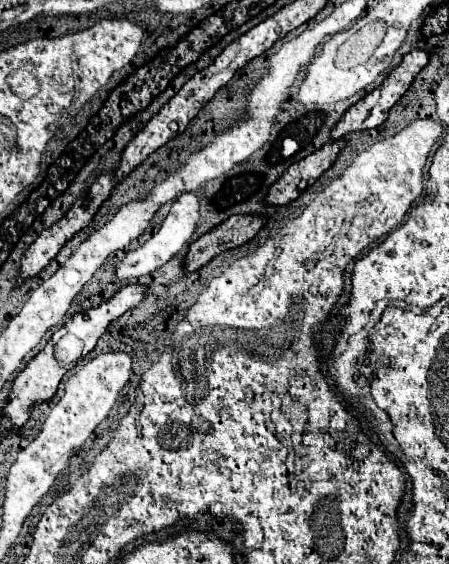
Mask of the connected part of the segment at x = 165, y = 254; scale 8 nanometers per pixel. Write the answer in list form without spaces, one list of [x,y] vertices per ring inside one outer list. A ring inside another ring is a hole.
[[[183,193],[181,197],[177,197],[173,201],[171,213],[167,215],[167,219],[163,221],[161,229],[141,247],[137,247],[135,251],[129,251],[127,257],[119,263],[117,267],[117,279],[119,281],[135,281],[141,275],[147,275],[159,267],[163,267],[173,255],[177,255],[187,243],[191,243],[191,237],[197,229],[197,221],[199,221],[199,199],[193,193]]]

